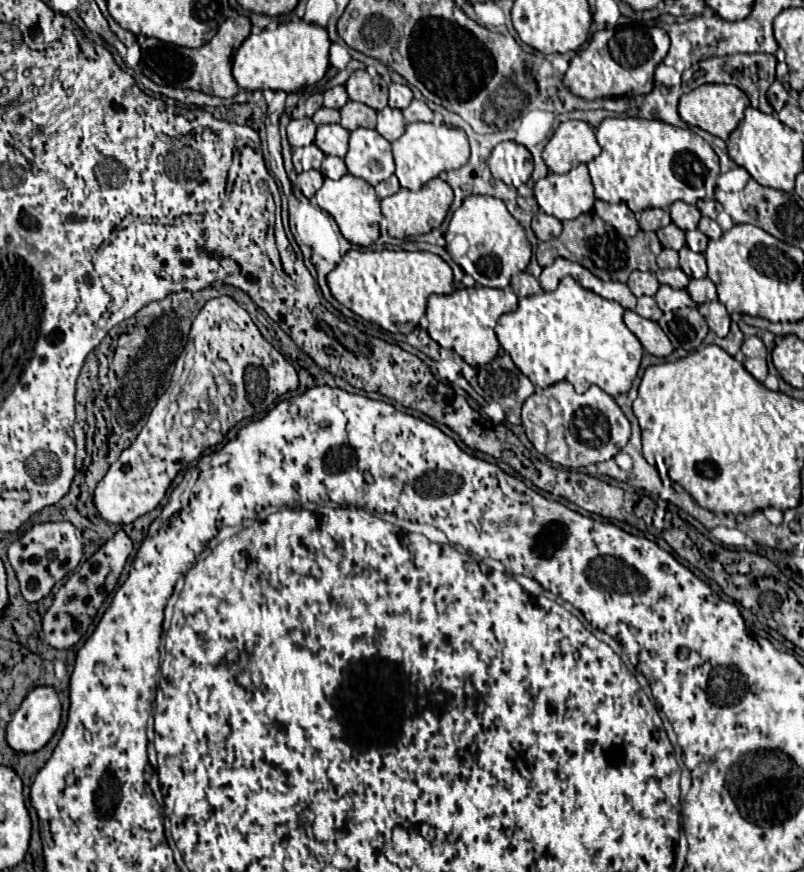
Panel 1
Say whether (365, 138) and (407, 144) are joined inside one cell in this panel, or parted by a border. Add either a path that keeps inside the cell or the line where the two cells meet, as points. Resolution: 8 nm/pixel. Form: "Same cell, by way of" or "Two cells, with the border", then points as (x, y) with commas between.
Two cells, with the border (391, 144), (391, 148), (393, 151), (393, 160), (395, 161), (395, 174)

